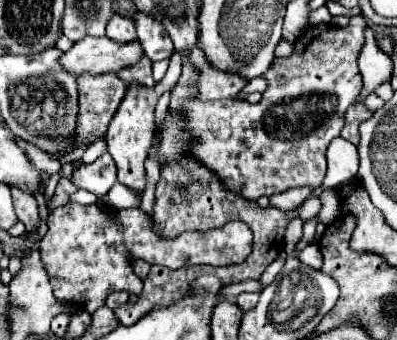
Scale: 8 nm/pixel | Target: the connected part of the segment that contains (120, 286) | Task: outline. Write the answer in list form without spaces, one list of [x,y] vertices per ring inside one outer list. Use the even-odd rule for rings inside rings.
[[[69,202],[69,206],[55,208],[47,220],[49,232],[41,240],[41,260],[49,282],[53,286],[53,296],[57,300],[73,300],[87,312],[105,304],[109,292],[141,292],[141,278],[135,276],[131,260],[155,260],[155,264],[167,266],[171,270],[183,266],[231,266],[241,264],[251,254],[253,234],[245,224],[225,224],[221,230],[209,230],[205,234],[185,232],[173,240],[159,238],[153,232],[153,220],[132,207],[105,214],[99,206],[81,206]]]

